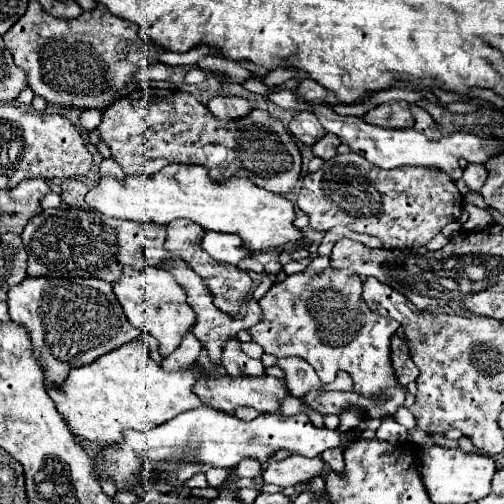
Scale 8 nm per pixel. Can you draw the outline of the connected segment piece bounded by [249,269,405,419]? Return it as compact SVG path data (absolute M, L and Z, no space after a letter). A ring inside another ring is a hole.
M311 269L303 273L289 275L287 279L275 283L261 299L263 319L249 329L251 341L259 343L265 353L281 357L301 357L317 371L323 383L335 379L337 371L347 371L353 379L355 391L327 391L315 389L301 399L321 415L339 415L351 407L357 407L367 417L387 417L393 415L405 401L405 389L395 379L395 369L391 367L391 337L399 323L391 317L375 315L361 297L363 281L355 273L325 269L313 275ZM375 393L387 393L389 401L383 405L373 405L371 397Z

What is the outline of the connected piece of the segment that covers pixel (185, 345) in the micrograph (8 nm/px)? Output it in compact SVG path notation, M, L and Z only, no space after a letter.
M189 331L183 337L181 345L169 357L163 359L161 367L165 371L183 371L183 367L191 367L191 363L197 363L199 353L201 353L201 343L193 335L193 331Z

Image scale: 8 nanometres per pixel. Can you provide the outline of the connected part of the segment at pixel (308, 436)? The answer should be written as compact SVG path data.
M197 407L185 411L175 419L155 427L153 431L125 431L123 441L115 447L105 445L101 459L93 459L97 479L113 481L117 491L129 491L143 497L147 491L171 493L175 487L183 485L197 473L205 473L211 467L233 469L241 459L255 459L265 463L279 449L297 453L303 457L319 457L327 449L341 445L339 431L317 429L305 415L285 417L281 413L259 415L251 423L239 421L235 415L215 411L211 407Z

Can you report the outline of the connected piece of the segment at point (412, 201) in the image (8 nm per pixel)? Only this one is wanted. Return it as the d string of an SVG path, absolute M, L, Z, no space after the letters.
M347 153L325 161L317 173L303 179L297 205L309 215L311 227L317 231L343 225L381 239L387 249L411 249L423 247L447 223L457 221L463 211L463 197L443 171L429 167L397 167L387 171L371 165L357 153Z

